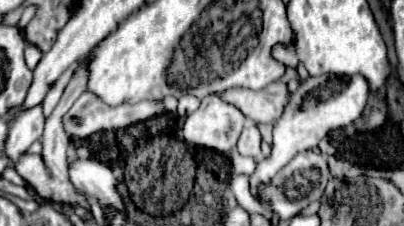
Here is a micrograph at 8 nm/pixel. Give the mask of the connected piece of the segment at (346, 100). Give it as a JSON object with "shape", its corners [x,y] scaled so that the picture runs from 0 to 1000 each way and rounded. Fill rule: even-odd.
{"shape":[[[787,332],[752,358],[713,438],[703,500],[678,544],[673,580],[673,677],[668,695],[649,695],[634,712],[634,748],[619,774],[619,845],[634,881],[644,881],[644,819],[663,819],[683,765],[708,739],[723,695],[757,659],[782,659],[787,633],[822,580],[842,562],[871,553],[891,509],[911,438],[911,367],[901,341],[822,341],[822,332]]]}

